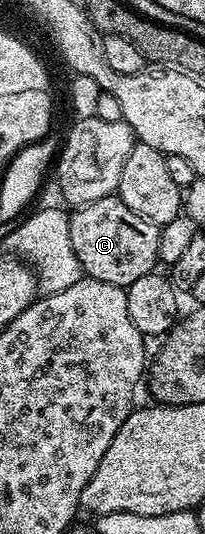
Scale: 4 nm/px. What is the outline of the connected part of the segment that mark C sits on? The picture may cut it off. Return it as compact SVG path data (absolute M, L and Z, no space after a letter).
M116 195L80 205L70 215L69 225L75 256L79 258L81 271L88 279L127 289L131 282L158 267L160 227L147 222L147 218L139 218L135 210L127 210L125 203Z

